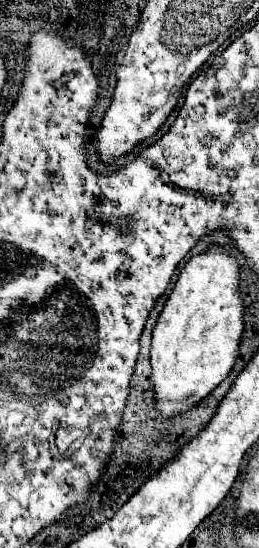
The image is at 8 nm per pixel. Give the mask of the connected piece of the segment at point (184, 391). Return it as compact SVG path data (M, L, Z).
M219 247L191 257L169 295L151 343L151 383L161 417L177 417L203 401L231 371L243 335L239 265Z

